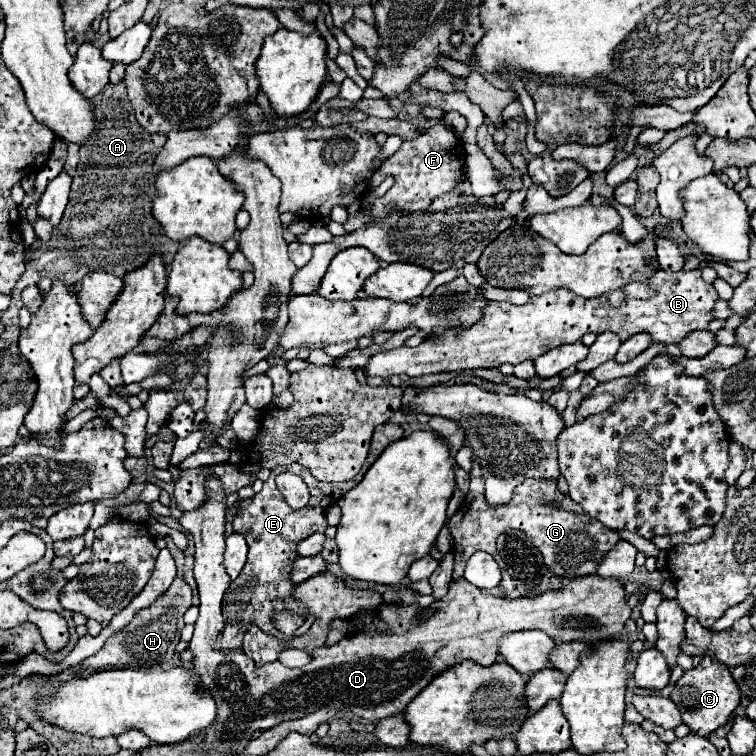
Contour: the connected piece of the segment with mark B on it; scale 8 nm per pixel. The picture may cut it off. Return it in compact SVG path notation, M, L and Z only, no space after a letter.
M658 270L648 282L626 284L614 292L606 292L596 298L582 298L570 290L556 288L542 296L534 296L524 306L510 302L492 302L484 308L484 318L472 328L446 330L440 336L428 336L422 344L410 348L400 346L394 350L378 352L370 356L364 366L366 376L380 376L388 380L394 374L422 376L434 372L494 368L510 362L520 364L524 360L536 360L544 352L580 340L586 332L616 332L622 340L636 332L650 332L654 342L676 344L678 338L694 330L706 330L712 320L712 308L718 294L712 284L702 282L700 270L692 272L664 272Z

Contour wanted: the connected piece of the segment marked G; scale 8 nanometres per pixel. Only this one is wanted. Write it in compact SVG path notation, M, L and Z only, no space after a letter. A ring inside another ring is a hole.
M474 462L472 470L470 470L470 492L466 494L458 512L448 520L448 528L450 528L452 540L454 540L452 550L454 550L454 558L456 558L454 580L462 576L464 564L474 552L484 550L484 552L496 556L496 538L514 528L524 530L530 536L534 546L542 552L546 566L554 574L568 576L568 578L586 576L588 574L588 572L584 572L586 562L598 564L598 560L602 560L602 556L620 540L620 536L616 530L602 528L602 524L598 524L598 520L594 520L586 514L568 512L568 510L562 510L560 506L554 508L554 504L550 504L552 498L556 498L556 500L566 498L566 494L562 494L556 488L556 482L528 478L516 486L516 494L508 504L492 506L484 498L484 480L480 474L480 464Z

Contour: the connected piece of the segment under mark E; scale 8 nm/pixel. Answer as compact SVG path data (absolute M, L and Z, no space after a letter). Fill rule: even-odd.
M392 422L380 424L374 430L374 438L372 438L372 444L370 444L370 454L368 454L368 458L366 458L366 462L362 466L362 472L354 478L354 482L352 480L350 482L342 482L342 484L320 482L320 480L316 480L312 476L312 472L306 466L302 466L298 462L294 462L290 466L278 466L278 468L272 470L270 478L264 482L264 488L258 494L254 494L252 504L244 506L240 510L238 518L234 518L234 530L238 530L238 534L242 534L246 538L250 552L248 552L248 560L246 560L246 566L242 568L240 576L234 582L230 582L230 586L228 586L226 594L224 594L224 604L222 604L224 630L220 634L220 644L222 644L224 650L238 650L238 648L242 648L242 638L244 638L244 634L248 630L248 624L256 624L266 634L272 634L272 636L284 641L288 641L295 636L299 637L310 628L314 621L314 617L311 615L307 615L306 620L293 636L287 636L282 632L278 632L274 628L274 620L272 620L274 611L306 609L304 605L296 601L295 604L293 601L289 602L290 594L294 590L294 584L290 584L288 572L290 572L290 564L298 558L298 556L294 556L294 548L306 536L310 536L314 532L324 532L326 530L326 526L328 526L326 524L326 516L324 516L326 508L330 504L338 502L342 498L342 494L346 494L350 488L354 488L362 480L366 470L374 464L374 460L382 454L382 450L388 444L392 444L392 442L396 442L400 438L404 438L404 430L398 424L392 424ZM282 472L292 472L292 474L300 476L306 482L306 486L310 490L310 502L308 502L306 508L293 510L286 504L284 496L276 488L276 476L282 474ZM283 603L285 603L286 607L280 609L279 606L283 606Z

